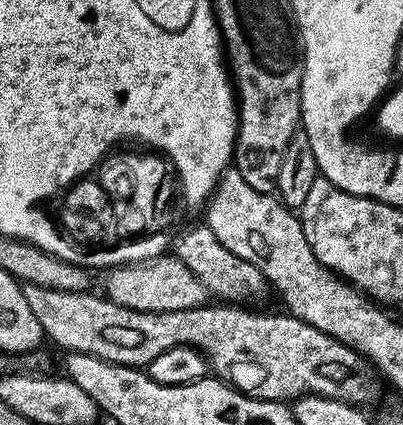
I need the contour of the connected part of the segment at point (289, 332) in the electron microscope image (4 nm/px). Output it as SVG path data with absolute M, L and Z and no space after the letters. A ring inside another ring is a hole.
M33 284L26 286L24 290L27 305L31 305L39 325L45 330L46 340L54 339L59 346L65 347L66 352L94 355L105 363L117 364L121 369L141 369L169 349L192 347L200 351L217 377L253 399L286 402L295 401L303 395L317 395L361 407L377 393L377 383L371 375L370 364L357 351L288 313L251 313L242 306L226 303L206 303L195 309L151 313L127 309L100 294L97 296L86 292L61 292L59 289Z

